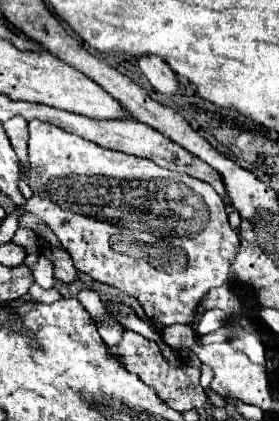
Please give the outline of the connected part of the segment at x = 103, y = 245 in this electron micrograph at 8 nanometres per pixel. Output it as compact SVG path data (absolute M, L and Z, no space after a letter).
M41 120L29 122L27 156L27 182L33 188L33 198L21 210L41 218L57 234L79 272L137 298L157 328L191 324L199 300L211 288L229 280L229 266L239 250L239 236L229 226L223 198L207 182L169 172L145 158L105 150Z

